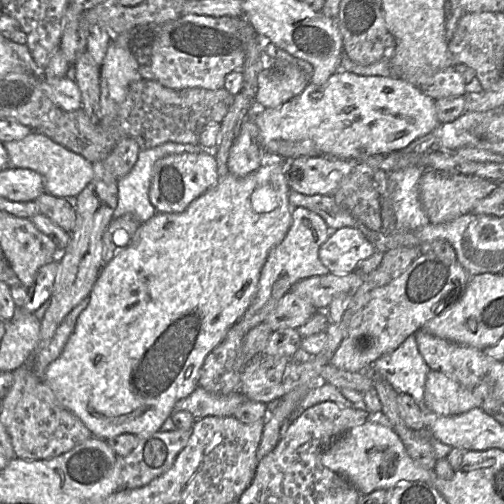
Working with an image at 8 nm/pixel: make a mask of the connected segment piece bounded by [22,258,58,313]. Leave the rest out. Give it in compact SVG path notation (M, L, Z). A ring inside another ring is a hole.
M55 258L39 268L34 282L27 289L28 295L22 306L26 311L35 312L51 297L54 281L58 271L58 259Z

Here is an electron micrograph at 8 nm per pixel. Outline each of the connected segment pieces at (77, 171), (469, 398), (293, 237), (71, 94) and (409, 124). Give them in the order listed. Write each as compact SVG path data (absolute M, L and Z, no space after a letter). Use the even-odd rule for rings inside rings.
M38 131L31 132L21 140L5 142L4 147L10 167L38 172L43 177L45 191L57 197L74 200L94 176L92 162Z
M430 369L426 377L423 408L440 416L454 416L482 408L482 403L450 376Z
M304 207L293 208L292 224L284 239L268 254L260 274L258 289L254 299L245 311L245 314L238 320L245 333L263 322L296 282L305 278L323 276L330 273L319 259L319 247L328 237L329 228L318 214Z
M71 75L53 80L42 78L42 89L63 111L75 111L82 108L81 91Z
M346 71L336 72L322 86L309 83L302 93L279 107L259 109L255 102L253 119L258 127L261 148L274 140L309 140L318 148L319 156L355 162L372 155L402 150L440 125L435 100L426 96L415 85L399 78L361 76Z

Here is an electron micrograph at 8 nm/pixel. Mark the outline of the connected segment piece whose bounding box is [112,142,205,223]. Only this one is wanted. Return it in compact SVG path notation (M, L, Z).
M168 142L150 149L140 149L138 159L130 172L118 180L118 203L113 219L124 214L132 214L144 223L156 214L150 201L149 190L153 178L153 168L157 160L172 154L199 153L205 150L199 144L179 144Z

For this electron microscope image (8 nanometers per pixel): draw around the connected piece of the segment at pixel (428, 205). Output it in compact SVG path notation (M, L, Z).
M424 171L420 181L420 201L430 223L440 224L471 213L478 201L491 194L498 183L474 175Z

